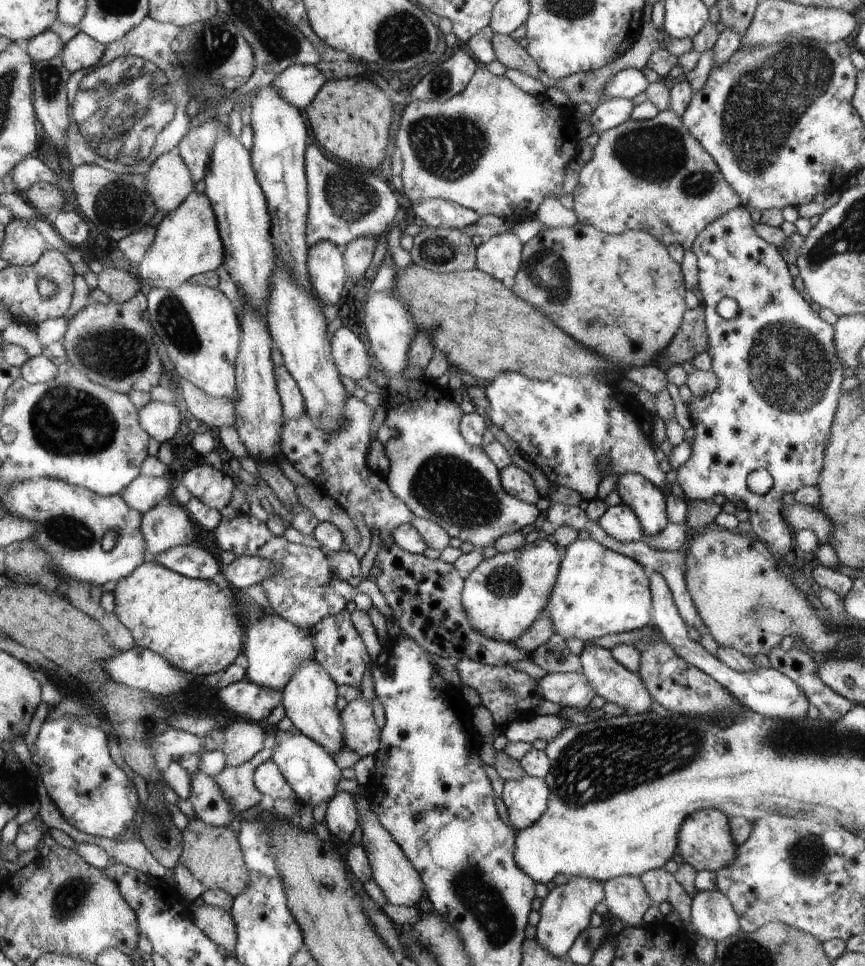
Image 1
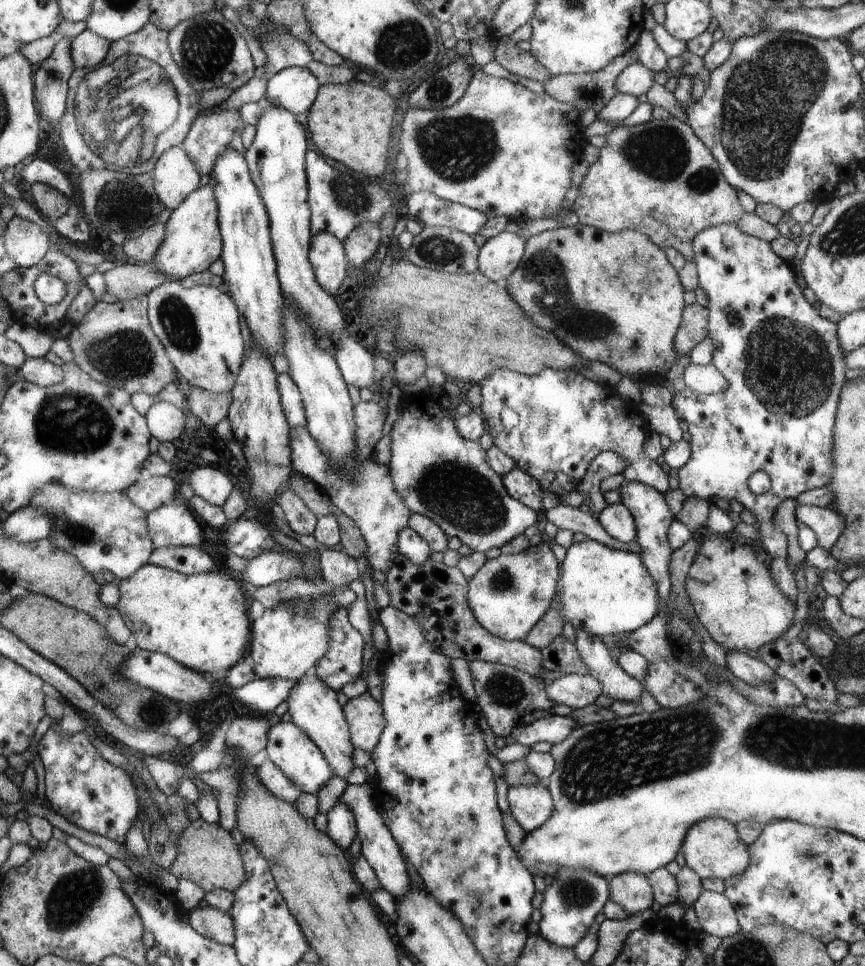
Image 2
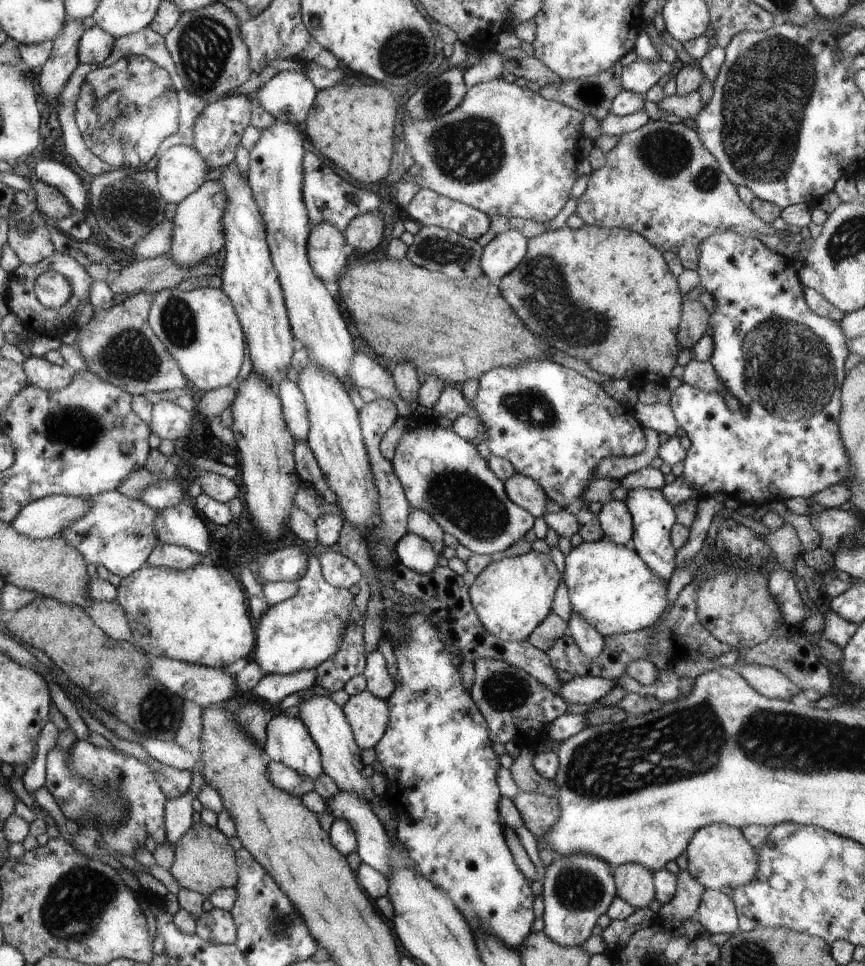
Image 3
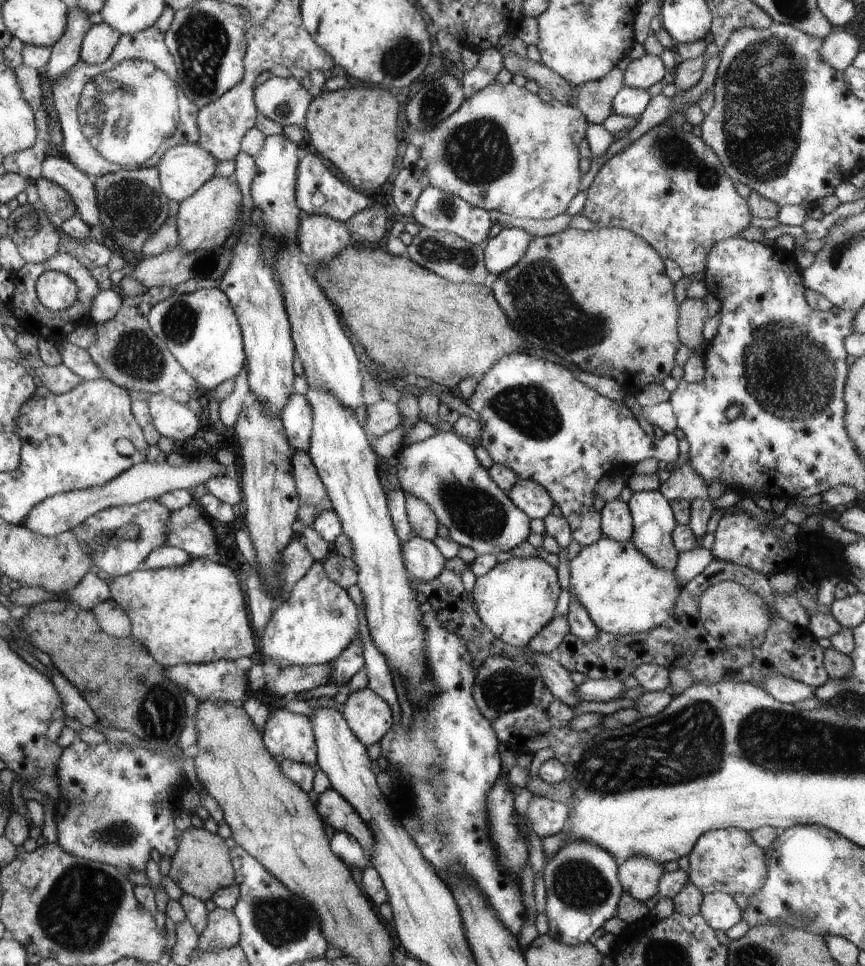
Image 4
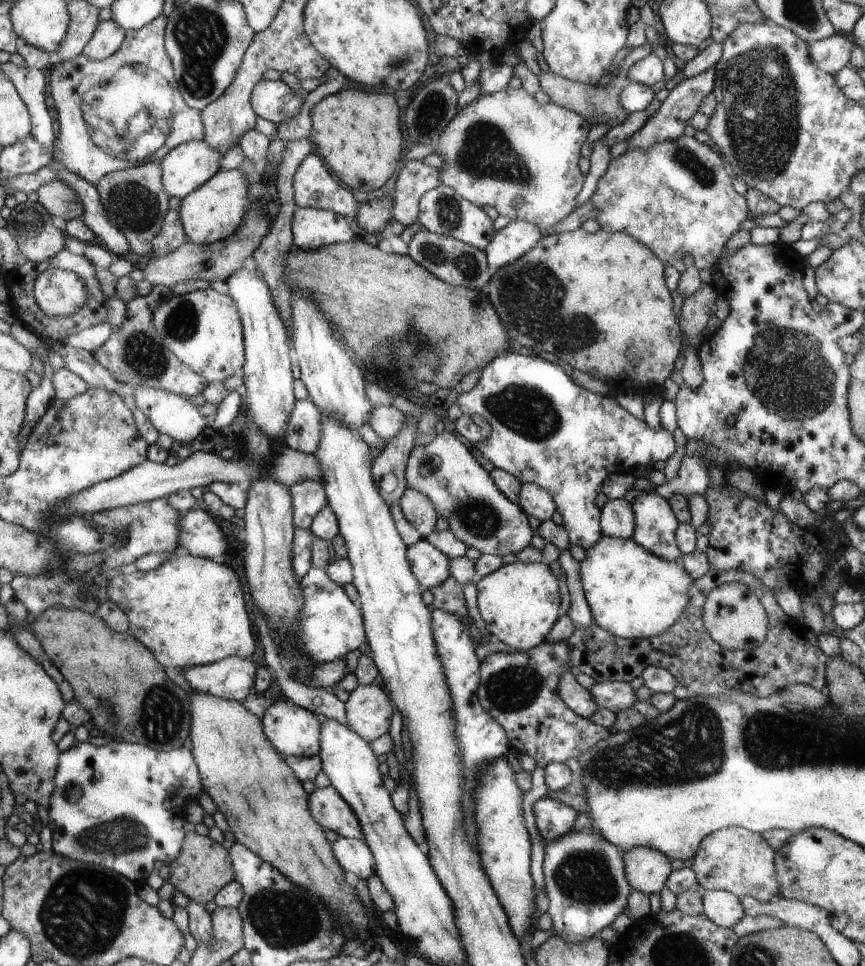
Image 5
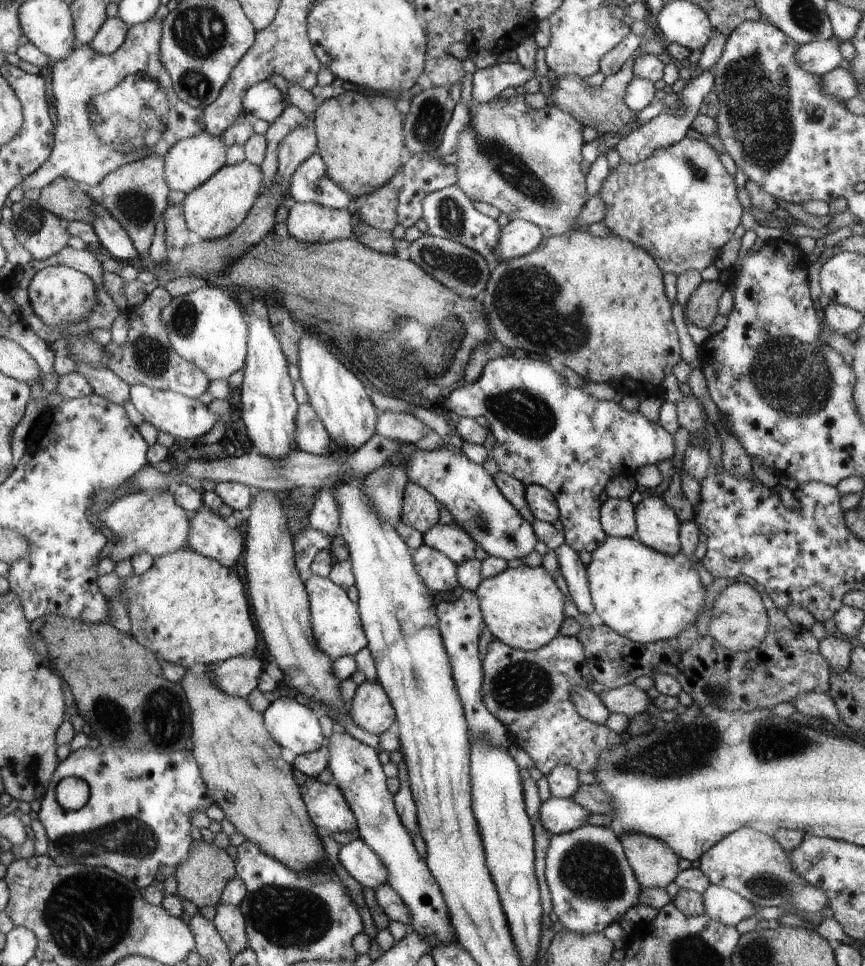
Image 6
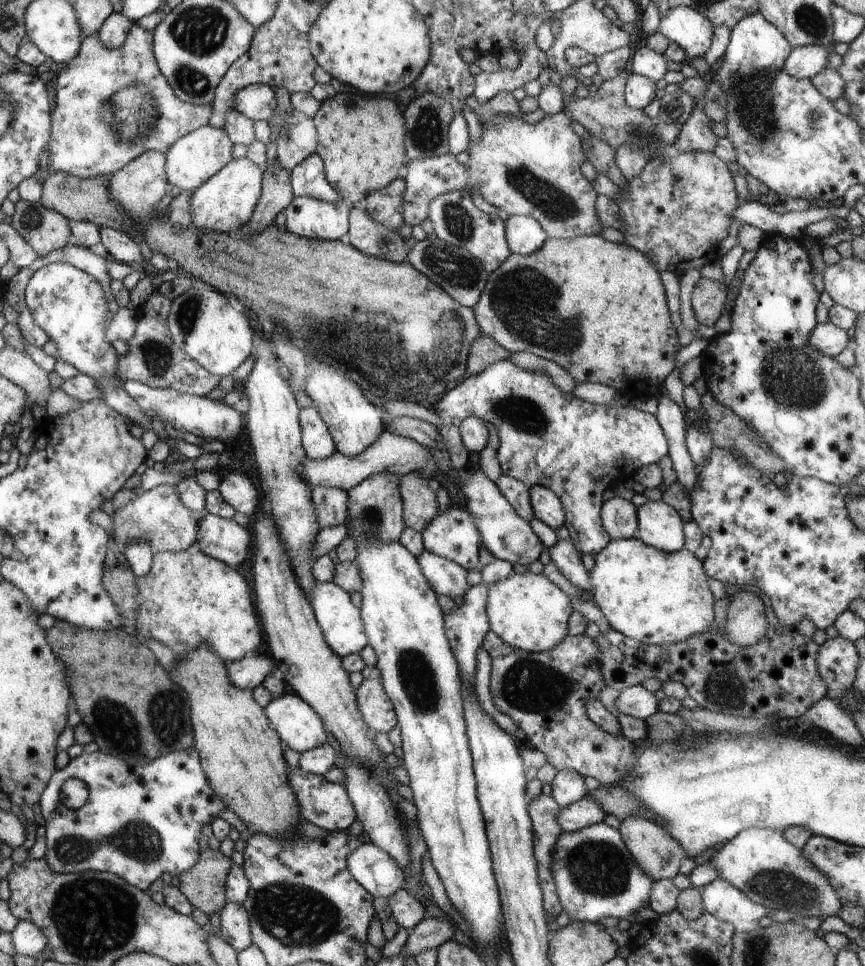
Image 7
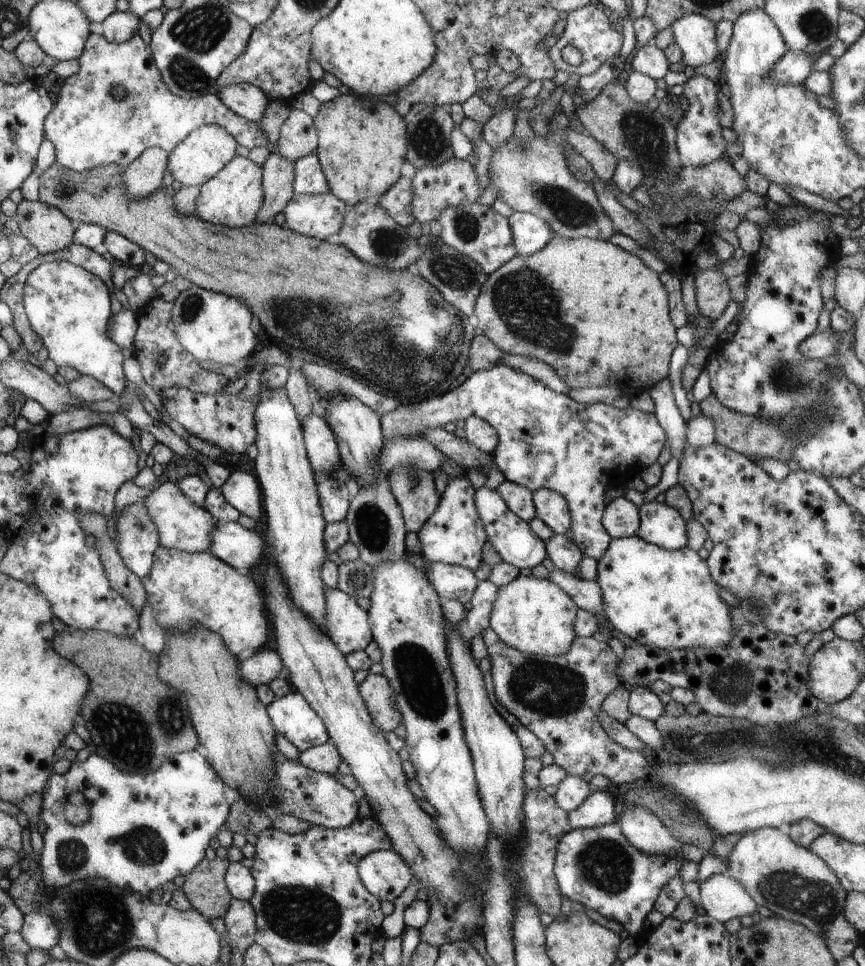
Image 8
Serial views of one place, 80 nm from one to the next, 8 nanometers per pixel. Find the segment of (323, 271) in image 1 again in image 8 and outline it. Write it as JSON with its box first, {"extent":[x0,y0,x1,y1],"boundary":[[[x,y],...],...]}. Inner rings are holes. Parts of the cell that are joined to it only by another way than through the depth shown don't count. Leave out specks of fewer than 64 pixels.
{"extent":[283,193,350,240],"boundary":[[[295,193],[283,210],[284,226],[307,237],[328,240],[342,228],[348,210],[350,206],[332,193]]]}

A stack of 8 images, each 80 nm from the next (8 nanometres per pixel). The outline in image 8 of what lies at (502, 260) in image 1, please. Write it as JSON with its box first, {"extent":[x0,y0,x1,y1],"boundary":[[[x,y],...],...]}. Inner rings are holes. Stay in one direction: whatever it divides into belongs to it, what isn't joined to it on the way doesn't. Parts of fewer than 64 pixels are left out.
{"extent":[509,211,555,255],"boundary":[[[514,211],[509,217],[514,246],[520,255],[534,255],[555,238],[551,226],[534,213]]]}

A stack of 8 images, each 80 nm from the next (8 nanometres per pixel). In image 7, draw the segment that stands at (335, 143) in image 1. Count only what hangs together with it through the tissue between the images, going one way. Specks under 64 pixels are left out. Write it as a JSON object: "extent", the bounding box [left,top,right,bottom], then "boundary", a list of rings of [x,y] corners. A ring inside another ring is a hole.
{"extent":[313,93,404,204],"boundary":[[[337,93],[323,100],[313,118],[318,144],[316,154],[326,164],[327,180],[349,204],[387,187],[398,178],[398,168],[404,164],[404,118],[392,99],[379,95]]]}

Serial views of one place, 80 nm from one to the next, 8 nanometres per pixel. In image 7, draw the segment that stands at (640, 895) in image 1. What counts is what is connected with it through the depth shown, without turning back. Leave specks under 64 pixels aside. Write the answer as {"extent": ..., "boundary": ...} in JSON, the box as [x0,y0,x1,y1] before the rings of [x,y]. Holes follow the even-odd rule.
{"extent":[619,815,688,881],"boundary":[[[640,815],[627,816],[619,827],[623,840],[639,864],[651,877],[658,881],[661,878],[674,878],[679,874],[684,858],[688,858],[688,851],[670,833],[655,821]]]}

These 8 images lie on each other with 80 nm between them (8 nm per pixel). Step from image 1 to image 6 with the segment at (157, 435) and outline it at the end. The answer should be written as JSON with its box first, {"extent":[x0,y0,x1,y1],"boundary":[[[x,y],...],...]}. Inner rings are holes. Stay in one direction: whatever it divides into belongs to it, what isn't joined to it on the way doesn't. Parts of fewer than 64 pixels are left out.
{"extent":[129,384,218,443],"boundary":[[[134,384],[130,386],[129,396],[134,408],[140,412],[146,422],[150,423],[157,430],[164,430],[170,436],[185,439],[189,443],[194,443],[196,439],[209,433],[218,424],[218,417],[208,410],[208,406],[202,404],[198,399],[186,397],[180,393]]]}

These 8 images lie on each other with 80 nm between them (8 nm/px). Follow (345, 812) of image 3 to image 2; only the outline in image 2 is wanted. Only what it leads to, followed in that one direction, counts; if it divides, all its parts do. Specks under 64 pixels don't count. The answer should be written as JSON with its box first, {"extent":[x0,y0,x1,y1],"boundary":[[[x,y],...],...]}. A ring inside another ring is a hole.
{"extent":[339,782,414,901],"boundary":[[[369,782],[361,785],[348,784],[339,797],[339,802],[345,805],[351,814],[354,815],[357,836],[361,844],[361,855],[377,874],[378,880],[382,883],[382,888],[390,892],[393,898],[396,898],[396,901],[399,901],[399,898],[404,896],[410,887],[414,886],[412,886],[408,871],[406,871],[406,864],[404,864],[404,858],[400,854],[398,843],[394,840],[378,808],[374,806],[372,801],[373,793],[373,788],[369,785]]]}

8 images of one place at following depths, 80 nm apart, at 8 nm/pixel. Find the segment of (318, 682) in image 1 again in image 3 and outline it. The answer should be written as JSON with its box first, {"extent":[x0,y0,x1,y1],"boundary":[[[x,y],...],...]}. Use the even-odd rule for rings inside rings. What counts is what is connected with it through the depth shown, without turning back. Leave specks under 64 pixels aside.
{"extent":[298,694,374,802],"boundary":[[[330,694],[328,696],[314,696],[299,704],[298,717],[307,725],[311,736],[319,747],[324,772],[334,780],[334,784],[338,786],[339,790],[353,795],[365,793],[371,802],[374,797],[372,784],[370,784],[370,778],[362,774],[362,769],[365,767],[362,759],[363,749],[359,747],[359,744],[356,744],[354,730],[351,728],[351,723],[343,708],[332,701]]]}

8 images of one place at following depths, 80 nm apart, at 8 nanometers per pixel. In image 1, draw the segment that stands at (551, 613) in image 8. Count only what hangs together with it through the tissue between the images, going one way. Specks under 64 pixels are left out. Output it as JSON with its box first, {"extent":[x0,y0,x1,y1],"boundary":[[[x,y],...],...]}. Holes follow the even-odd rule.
{"extent":[461,538,562,643],"boundary":[[[548,538],[484,559],[465,578],[461,594],[472,626],[494,640],[513,643],[532,626],[548,604],[556,576],[559,576],[558,566],[562,566],[560,554]]]}

